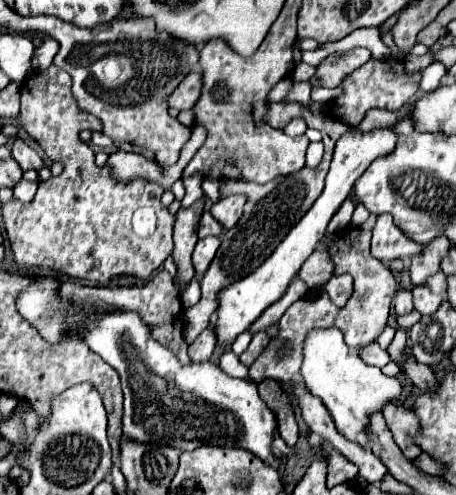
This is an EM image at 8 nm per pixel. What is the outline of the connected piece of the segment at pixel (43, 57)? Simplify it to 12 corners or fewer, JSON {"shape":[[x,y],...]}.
{"shape":[[46,40],[34,50],[32,64],[48,68],[58,50],[56,40]]}

